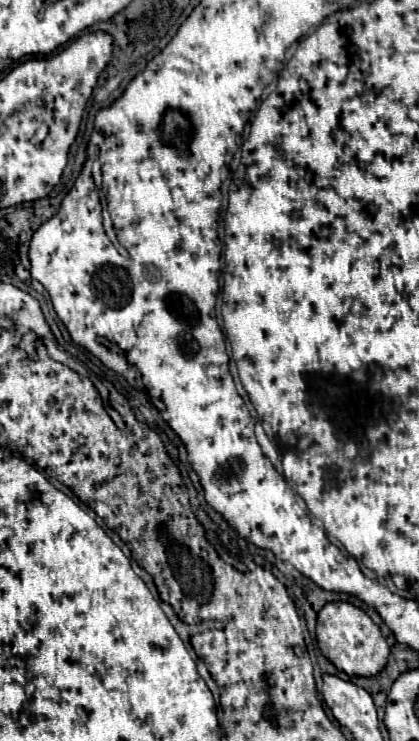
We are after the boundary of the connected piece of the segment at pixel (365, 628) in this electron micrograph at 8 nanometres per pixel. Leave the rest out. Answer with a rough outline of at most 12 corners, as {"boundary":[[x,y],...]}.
{"boundary":[[351,602],[317,614],[321,654],[349,676],[389,658],[379,626]]}

